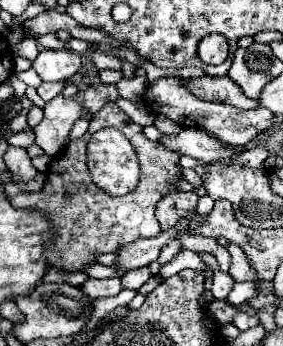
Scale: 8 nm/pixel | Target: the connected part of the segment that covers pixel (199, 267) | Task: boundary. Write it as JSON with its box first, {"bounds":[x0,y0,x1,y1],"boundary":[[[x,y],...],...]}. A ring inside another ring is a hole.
{"bounds":[159,248,210,279],"boundary":[[[186,248],[180,250],[180,254],[176,256],[171,262],[161,265],[159,268],[159,276],[163,279],[176,275],[184,269],[196,270],[196,272],[206,272],[210,266],[196,254],[196,252],[190,252]]]}

